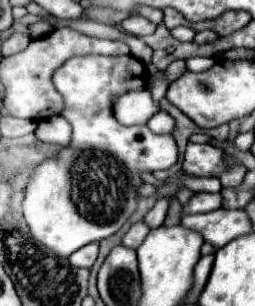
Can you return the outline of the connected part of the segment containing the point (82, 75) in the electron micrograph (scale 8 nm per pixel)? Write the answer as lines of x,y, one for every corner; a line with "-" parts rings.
130,55
72,57
66,63
62,63
52,75
52,83
66,103
66,111
62,113
62,117
72,125
72,145
64,147
58,157
46,159
36,167
36,173
30,185
26,187
24,219
30,227
32,237
60,257
70,257
80,247
88,243
98,243
114,235
128,221
128,217
136,209
138,187
142,185
142,177
138,175
140,169
170,169
178,161
178,147
172,135
156,135
146,125
120,125
112,113
114,99
118,99
118,95
126,91
146,87
146,79
146,65
138,59
132,59

